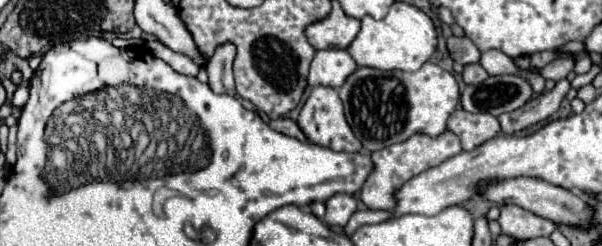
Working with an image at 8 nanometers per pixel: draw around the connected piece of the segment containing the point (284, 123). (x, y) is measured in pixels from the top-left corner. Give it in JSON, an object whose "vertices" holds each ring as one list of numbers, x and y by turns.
{"vertices":[[277,118,276,120,271,120,269,126,271,126,273,130,279,130,281,134,291,136,291,138,297,138,297,140,301,140,301,142,307,140,305,134,301,132,301,128,297,126,297,122,293,122,293,120,289,120,289,118]]}

